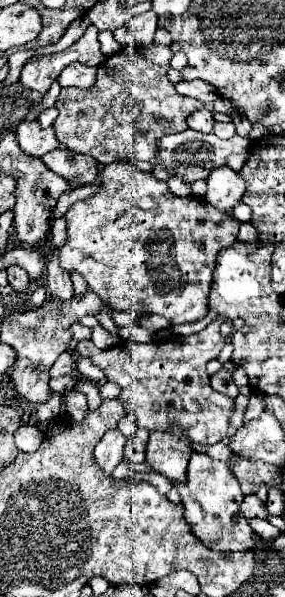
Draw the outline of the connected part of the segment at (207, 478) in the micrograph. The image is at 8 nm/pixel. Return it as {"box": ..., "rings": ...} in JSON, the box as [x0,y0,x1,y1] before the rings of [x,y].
{"box":[173,453,263,551],"rings":[[[191,453],[189,465],[187,465],[187,479],[185,481],[173,481],[173,487],[181,495],[181,503],[185,507],[185,519],[193,525],[193,531],[197,537],[201,537],[209,547],[217,551],[241,551],[249,547],[263,547],[249,529],[245,517],[239,511],[241,503],[241,489],[237,483],[237,477],[231,473],[231,469],[211,459],[205,453]]]}

